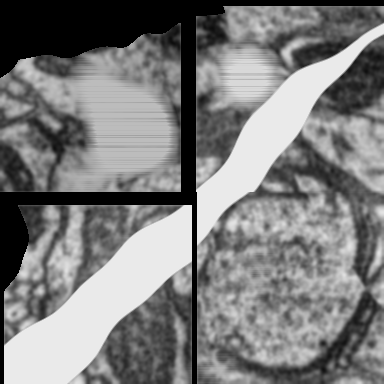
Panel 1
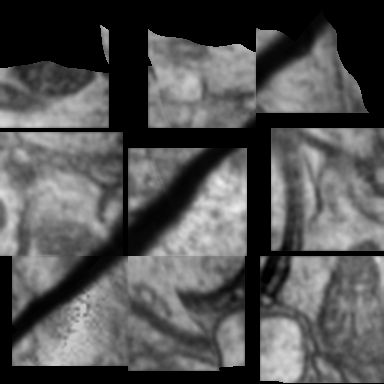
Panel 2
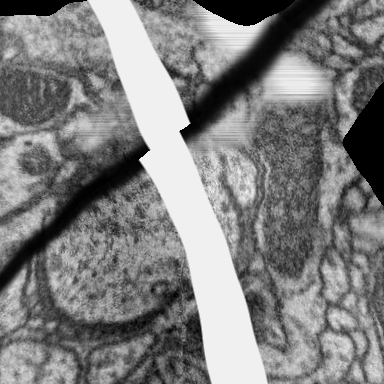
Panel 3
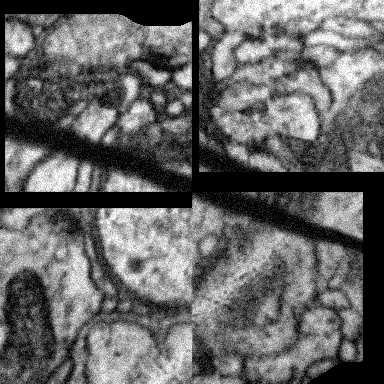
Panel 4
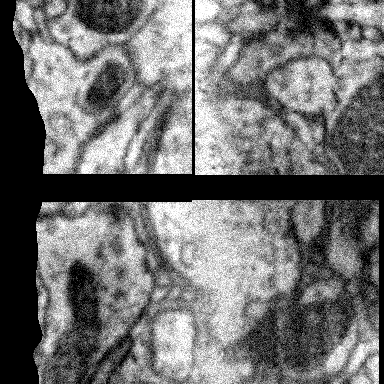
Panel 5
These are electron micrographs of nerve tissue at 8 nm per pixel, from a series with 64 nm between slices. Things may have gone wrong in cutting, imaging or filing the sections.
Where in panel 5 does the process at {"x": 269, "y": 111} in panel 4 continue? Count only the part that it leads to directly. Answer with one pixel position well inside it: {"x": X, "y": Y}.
{"x": 307, "y": 85}

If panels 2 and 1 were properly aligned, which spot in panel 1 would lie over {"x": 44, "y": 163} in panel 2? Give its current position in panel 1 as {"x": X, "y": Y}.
{"x": 72, "y": 132}

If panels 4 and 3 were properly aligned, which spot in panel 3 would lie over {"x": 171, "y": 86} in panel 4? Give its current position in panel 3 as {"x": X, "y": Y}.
{"x": 111, "y": 99}

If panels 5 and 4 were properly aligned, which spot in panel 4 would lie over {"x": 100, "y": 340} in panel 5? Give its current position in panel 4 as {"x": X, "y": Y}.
{"x": 45, "y": 356}

